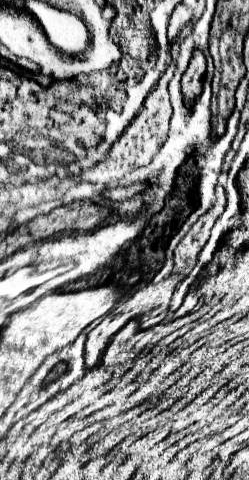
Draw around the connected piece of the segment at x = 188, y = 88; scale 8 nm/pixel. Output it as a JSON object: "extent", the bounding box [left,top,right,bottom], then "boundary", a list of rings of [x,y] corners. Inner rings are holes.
{"extent":[182,50,206,104],"boundary":[[[196,50],[194,56],[190,58],[188,70],[182,76],[182,92],[184,92],[184,100],[188,104],[202,92],[204,72],[206,72],[206,58],[204,58],[204,54],[200,50]]]}

